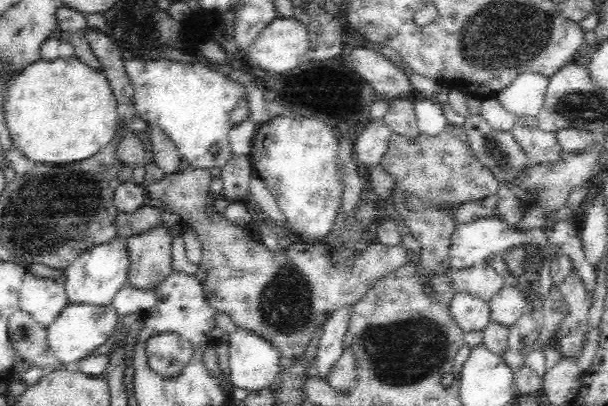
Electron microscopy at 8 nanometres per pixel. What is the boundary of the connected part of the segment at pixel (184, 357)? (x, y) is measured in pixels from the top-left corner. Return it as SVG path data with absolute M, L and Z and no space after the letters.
M163 334L149 340L147 356L149 366L161 378L179 378L179 374L183 374L193 358L193 346L181 336Z

